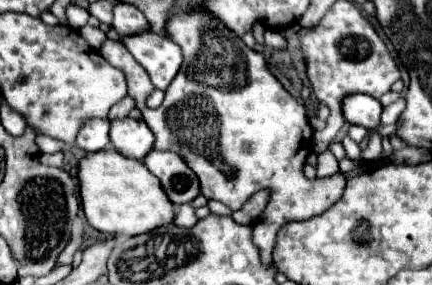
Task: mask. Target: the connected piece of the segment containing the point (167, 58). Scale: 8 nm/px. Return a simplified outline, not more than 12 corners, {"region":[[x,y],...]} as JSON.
{"region":[[155,32],[123,38],[165,90],[183,64],[177,44]]}

